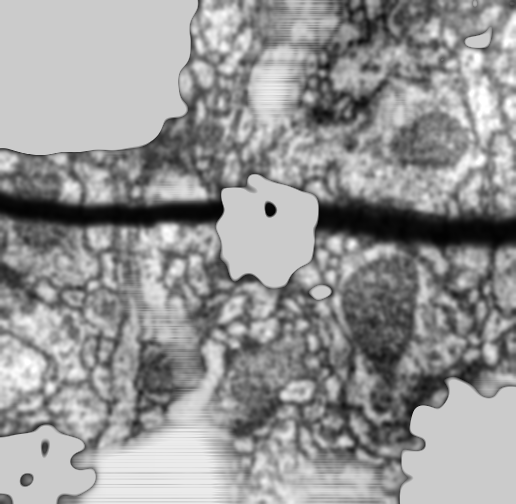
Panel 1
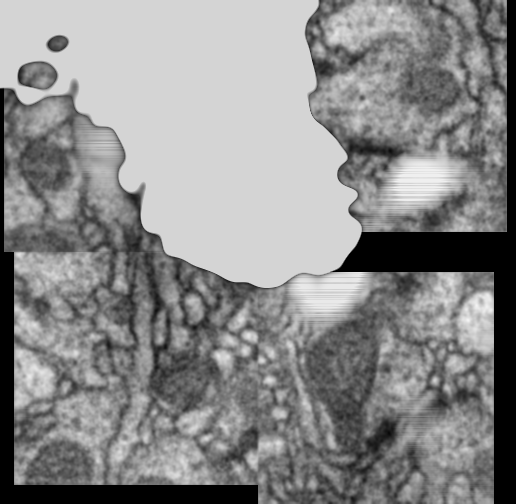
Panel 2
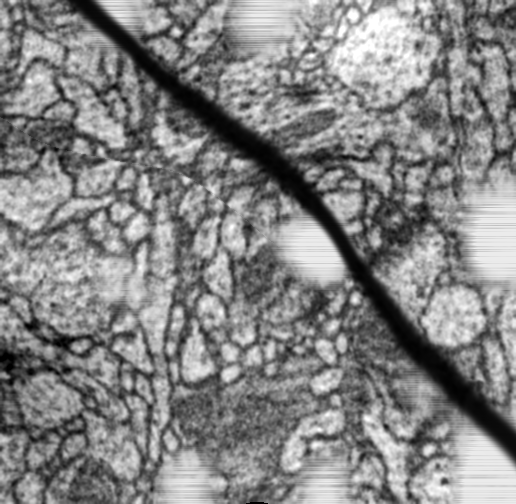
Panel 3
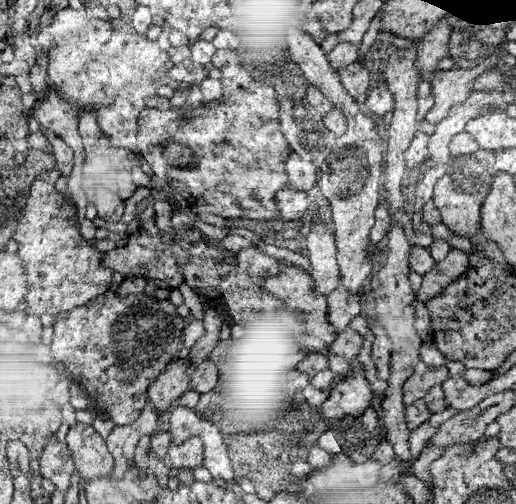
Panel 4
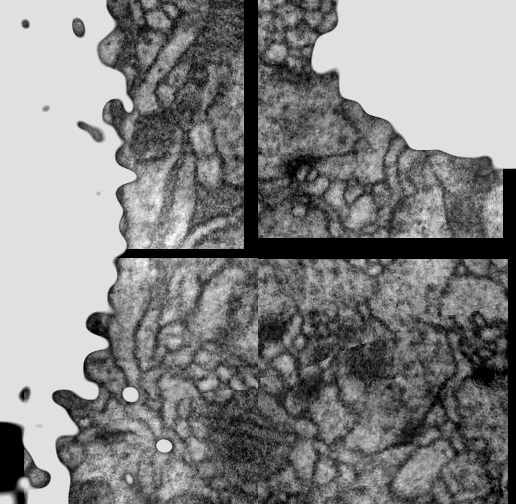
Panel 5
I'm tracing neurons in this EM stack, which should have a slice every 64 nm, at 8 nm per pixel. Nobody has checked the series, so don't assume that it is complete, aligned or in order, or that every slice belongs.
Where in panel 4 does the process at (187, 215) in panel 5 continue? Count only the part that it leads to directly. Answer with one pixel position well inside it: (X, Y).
(322, 249)

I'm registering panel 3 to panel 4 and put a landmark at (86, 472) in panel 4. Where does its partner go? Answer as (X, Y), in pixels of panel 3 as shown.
(442, 502)

